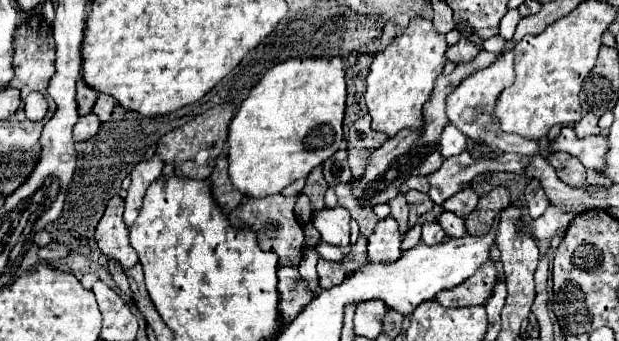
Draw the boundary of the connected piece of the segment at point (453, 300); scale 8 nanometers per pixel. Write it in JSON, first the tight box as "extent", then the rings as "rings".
{"extent":[436,263,498,307],"rings":[[[486,263],[476,275],[460,283],[458,287],[440,291],[436,295],[436,301],[444,307],[466,307],[466,305],[484,305],[494,291],[494,285],[498,281],[498,271],[492,263]]]}

